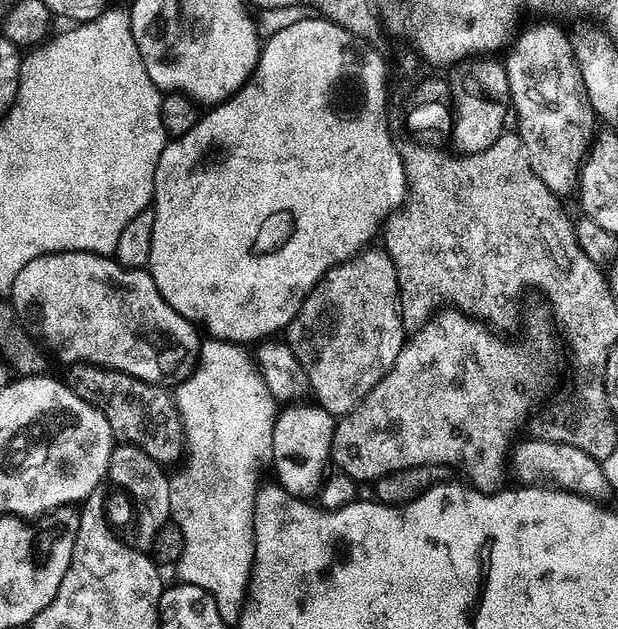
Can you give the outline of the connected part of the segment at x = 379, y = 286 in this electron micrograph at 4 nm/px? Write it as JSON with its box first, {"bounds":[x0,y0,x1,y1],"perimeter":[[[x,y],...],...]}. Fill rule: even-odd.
{"bounds":[284,247,404,418],"perimeter":[[[367,247],[353,259],[331,268],[304,298],[296,318],[284,332],[306,375],[309,391],[314,391],[313,399],[318,407],[335,418],[351,412],[365,398],[368,390],[388,374],[404,343],[402,316],[398,312],[396,266],[392,266],[392,258],[381,247],[374,247]]]}

